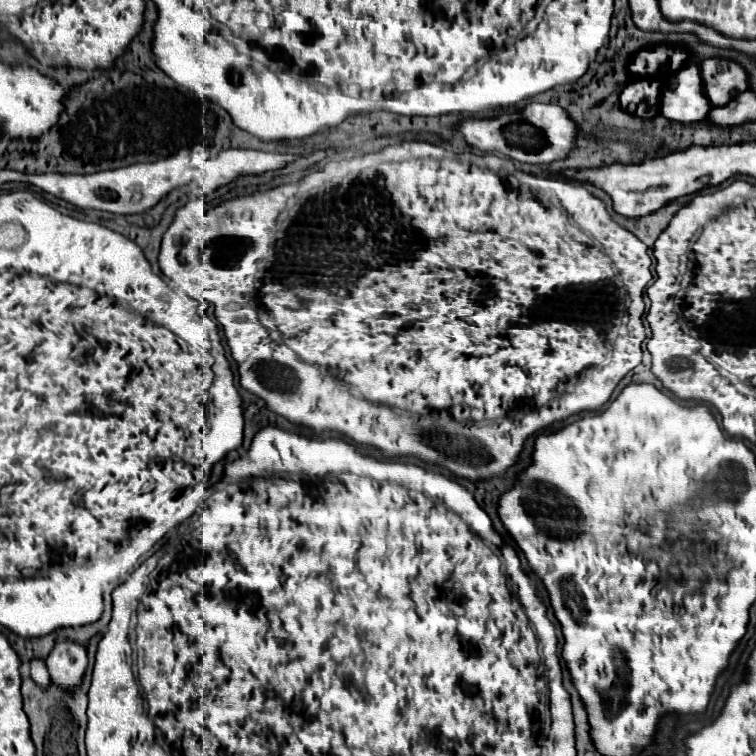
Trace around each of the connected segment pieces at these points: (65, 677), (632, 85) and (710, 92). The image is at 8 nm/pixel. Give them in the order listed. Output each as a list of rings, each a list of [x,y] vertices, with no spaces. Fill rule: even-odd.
[[[58,638],[52,652],[46,658],[46,666],[52,682],[62,684],[66,690],[78,688],[88,666],[86,648],[76,640]]]
[[[640,78],[628,82],[620,94],[622,110],[640,118],[654,118],[660,112],[660,88],[658,80]]]
[[[708,58],[700,62],[700,68],[706,96],[710,96],[714,106],[724,106],[734,100],[734,96],[748,90],[748,74],[734,60]]]

